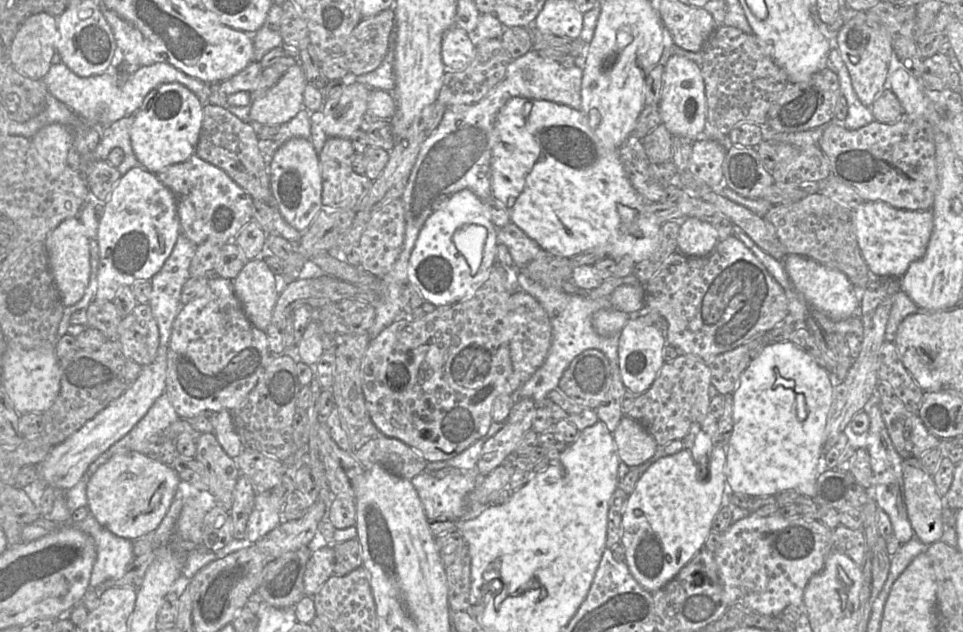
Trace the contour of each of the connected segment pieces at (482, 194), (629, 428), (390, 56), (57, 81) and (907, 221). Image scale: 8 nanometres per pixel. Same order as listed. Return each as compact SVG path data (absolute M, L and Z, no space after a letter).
M530 50L512 60L504 78L480 101L471 105L447 107L437 128L421 144L416 162L402 195L405 215L405 236L402 250L391 270L380 278L379 296L375 300L375 319L368 333L376 337L383 329L404 314L404 287L408 281L411 252L429 216L438 210L440 201L463 189L471 190L481 200L492 196L492 156L496 142L497 118L513 97L547 100L581 109L583 66L565 69L560 63L542 58Z
M624 416L613 438L620 461L629 467L637 467L653 457L658 444L653 436L635 419Z
M396 24L390 34L389 47L385 58L381 65L374 71L363 75L354 75L353 83L358 82L364 84L370 89L378 89L387 92L394 92L395 75L394 75L394 59L397 43Z
M63 62L52 64L43 78L48 92L68 106L74 113L92 126L104 128L112 123L134 114L142 105L147 94L162 84L180 83L195 93L203 103L220 105L237 116L241 121L252 123L250 106L230 106L224 97L214 95L209 84L192 78L166 62L158 62L138 68L133 73L118 77L115 68L110 71L90 77L80 77L72 72Z
M864 201L852 210L852 219L861 254L871 275L879 278L901 278L912 262L924 256L933 230L931 209L923 211L897 209L883 201Z

